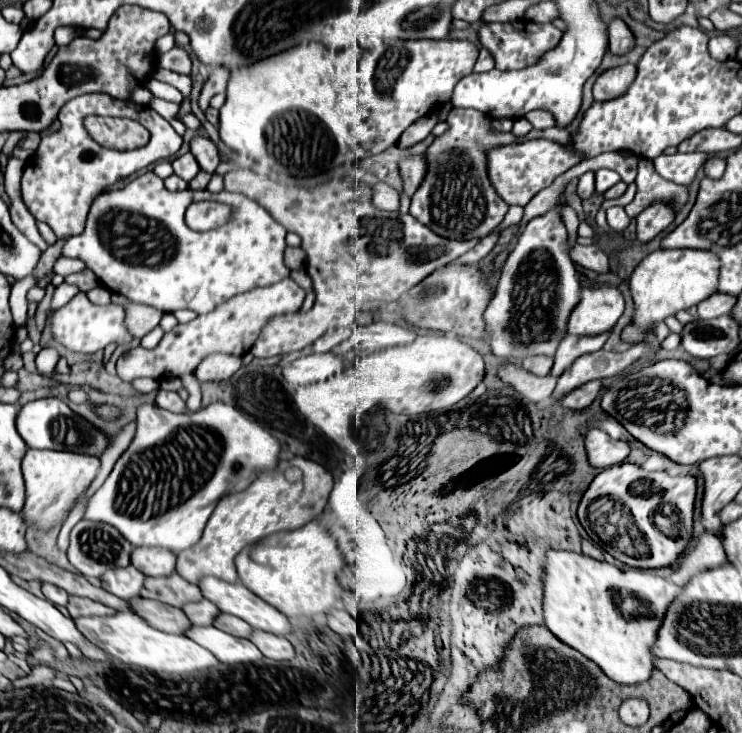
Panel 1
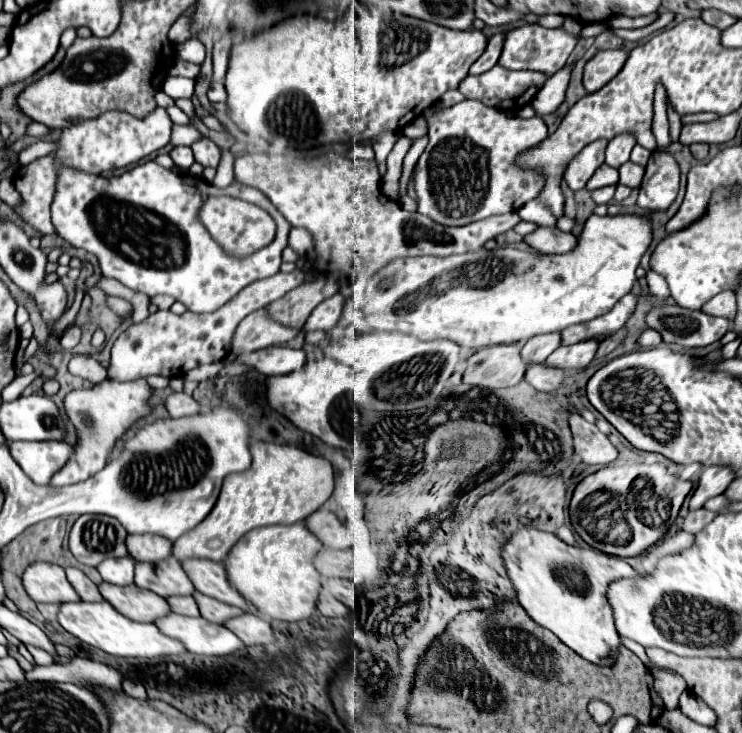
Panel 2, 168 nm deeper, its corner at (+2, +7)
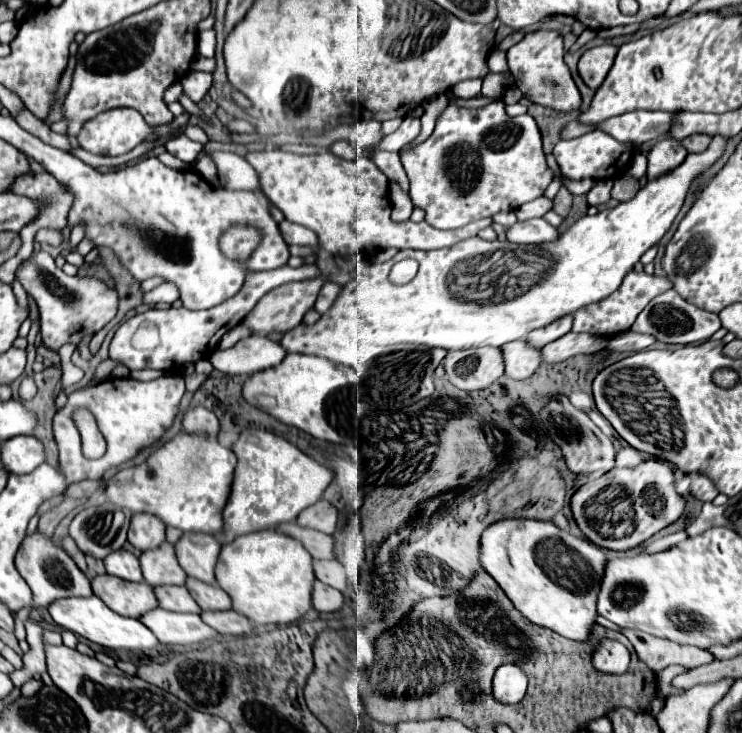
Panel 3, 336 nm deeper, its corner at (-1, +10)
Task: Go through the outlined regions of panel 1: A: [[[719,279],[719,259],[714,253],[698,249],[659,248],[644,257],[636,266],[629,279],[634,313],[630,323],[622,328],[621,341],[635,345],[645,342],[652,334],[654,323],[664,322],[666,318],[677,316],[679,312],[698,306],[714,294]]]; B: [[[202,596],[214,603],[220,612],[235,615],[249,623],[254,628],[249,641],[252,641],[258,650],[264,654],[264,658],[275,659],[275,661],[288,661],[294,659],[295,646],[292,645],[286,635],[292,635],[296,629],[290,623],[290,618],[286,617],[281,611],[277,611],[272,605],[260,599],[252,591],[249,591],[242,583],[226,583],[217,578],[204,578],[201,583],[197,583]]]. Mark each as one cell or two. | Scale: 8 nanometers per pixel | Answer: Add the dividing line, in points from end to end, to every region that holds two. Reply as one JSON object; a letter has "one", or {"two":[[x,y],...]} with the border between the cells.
{"A":"one","B":{"two":[[254,630],[264,630],[284,637]]}}

